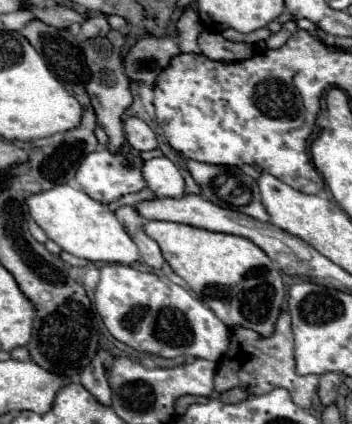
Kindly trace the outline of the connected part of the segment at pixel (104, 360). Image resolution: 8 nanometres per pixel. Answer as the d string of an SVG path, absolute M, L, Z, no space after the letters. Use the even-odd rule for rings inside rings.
M98 351L94 361L82 371L80 383L102 403L110 405L110 387L106 381L106 369L112 363L112 355L106 351Z

